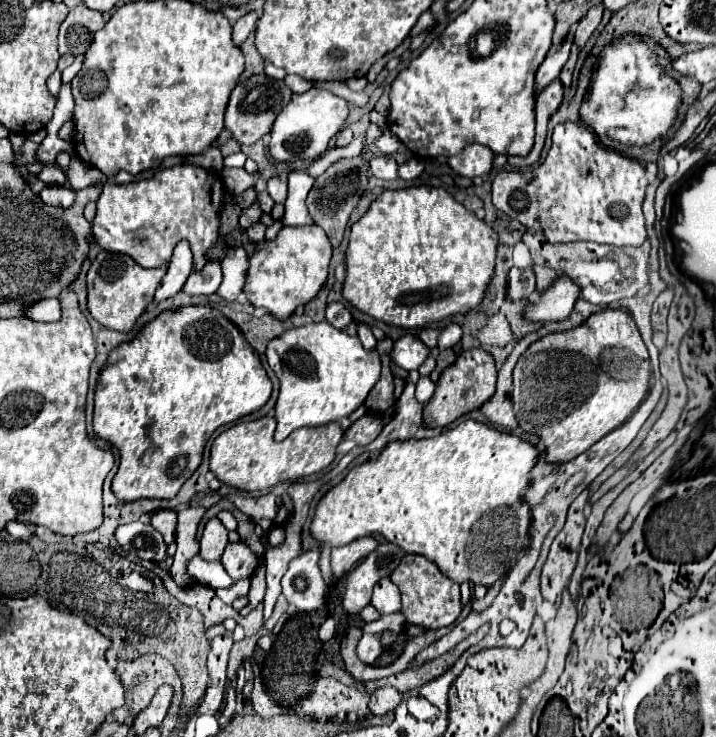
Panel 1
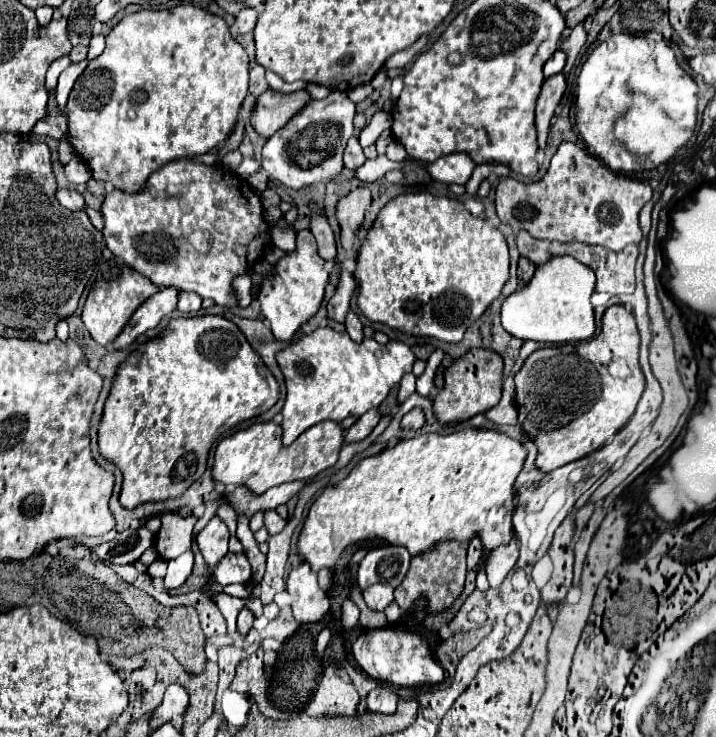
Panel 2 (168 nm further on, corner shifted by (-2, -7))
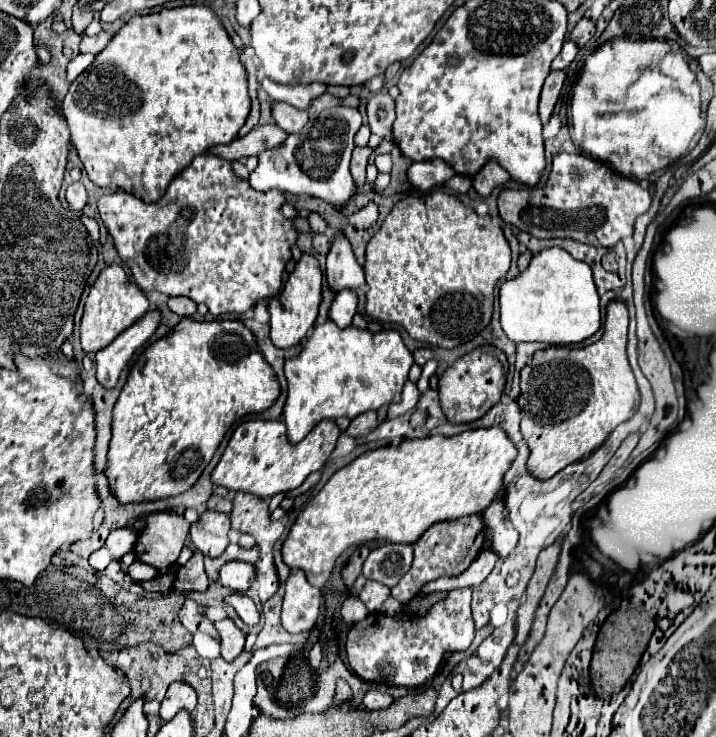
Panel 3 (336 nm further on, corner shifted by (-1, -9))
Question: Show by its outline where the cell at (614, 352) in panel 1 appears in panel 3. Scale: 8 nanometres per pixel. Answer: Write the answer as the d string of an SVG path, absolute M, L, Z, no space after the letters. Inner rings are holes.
M611 301L607 307L605 331L597 343L591 343L581 349L547 347L543 351L537 351L531 363L521 369L521 395L517 403L523 413L521 433L531 449L527 467L533 477L549 479L569 463L585 459L609 437L609 433L619 423L633 417L635 411L639 409L641 393L627 359L627 327L629 327L627 307L621 301Z

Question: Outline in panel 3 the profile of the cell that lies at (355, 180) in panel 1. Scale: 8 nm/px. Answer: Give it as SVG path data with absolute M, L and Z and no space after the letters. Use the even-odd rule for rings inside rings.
M317 233L317 235L313 237L313 249L315 249L317 253L327 255L327 253L329 253L329 247L331 247L331 241L329 241L329 237L327 237L327 235Z

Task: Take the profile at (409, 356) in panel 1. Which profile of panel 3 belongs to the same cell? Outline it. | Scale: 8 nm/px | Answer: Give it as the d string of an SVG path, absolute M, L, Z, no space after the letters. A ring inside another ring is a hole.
M325 321L323 325L315 325L313 331L311 331L311 335L309 335L307 341L305 341L303 351L301 351L297 357L293 357L293 359L289 359L289 361L285 363L285 375L287 375L287 381L289 381L289 395L287 395L287 401L285 401L285 407L283 407L283 421L285 421L285 425L287 425L287 437L289 437L289 441L291 441L291 443L299 443L299 441L301 441L319 421L323 421L323 419L337 419L337 417L349 417L349 419L353 419L353 417L357 417L357 415L361 415L361 413L365 413L365 411L377 411L377 409L379 409L381 405L385 405L385 403L397 403L397 401L401 399L401 389L403 389L403 385L405 385L405 381L407 381L407 373L409 373L411 365L413 365L413 355L411 355L409 349L405 347L405 343L403 343L403 339L401 339L401 335L399 335L397 331L369 333L367 329L361 331L361 329L357 329L357 327L339 329L339 327L335 327L335 323L331 323L331 321Z

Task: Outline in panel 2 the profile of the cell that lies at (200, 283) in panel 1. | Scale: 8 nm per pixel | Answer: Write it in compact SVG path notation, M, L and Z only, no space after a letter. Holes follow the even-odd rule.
M180 293L178 295L178 309L182 313L194 313L202 309L202 297L196 293Z

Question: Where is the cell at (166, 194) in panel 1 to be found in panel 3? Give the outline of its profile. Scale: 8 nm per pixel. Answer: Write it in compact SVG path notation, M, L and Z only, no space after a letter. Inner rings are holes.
M203 153L203 155L197 155L193 159L193 163L189 167L185 167L181 173L177 173L175 178L169 184L165 197L155 201L155 203L145 203L137 197L133 197L131 193L125 193L125 191L117 191L117 193L111 193L111 195L103 195L99 199L99 215L101 215L101 221L105 223L109 235L113 237L115 241L115 249L119 253L119 257L123 259L123 263L131 269L133 277L135 277L135 283L145 291L159 291L167 297L171 295L185 295L189 299L193 299L195 303L207 303L209 307L209 313L211 315L223 315L223 313L245 313L249 307L253 307L259 299L269 299L269 297L275 297L279 291L281 291L281 281L283 281L283 271L285 271L285 263L291 259L291 245L295 243L297 239L297 231L293 227L293 223L289 219L285 219L279 211L279 207L285 203L285 197L281 191L267 191L267 193L259 193L255 189L251 189L251 185L247 183L247 179L239 179L233 171L231 171L231 165L211 153Z

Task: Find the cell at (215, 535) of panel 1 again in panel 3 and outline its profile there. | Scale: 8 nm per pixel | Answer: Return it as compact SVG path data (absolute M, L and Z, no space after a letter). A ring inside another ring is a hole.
M205 511L197 523L191 525L191 541L205 557L219 557L229 545L229 517L225 513Z

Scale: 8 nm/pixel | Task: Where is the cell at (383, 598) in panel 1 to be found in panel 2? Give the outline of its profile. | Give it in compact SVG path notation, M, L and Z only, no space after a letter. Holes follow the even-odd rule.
M372 585L364 591L364 601L374 611L384 611L394 601L394 589L390 585Z

